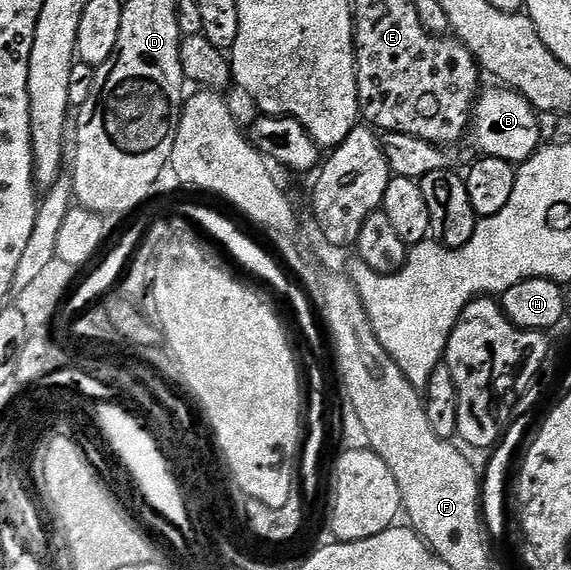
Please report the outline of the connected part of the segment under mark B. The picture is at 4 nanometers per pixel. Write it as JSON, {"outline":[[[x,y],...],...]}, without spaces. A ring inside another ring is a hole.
{"outline":[[[509,88],[490,90],[477,99],[472,111],[472,134],[483,155],[499,158],[511,164],[527,162],[543,145],[542,130],[538,127],[539,111],[523,94]]]}

